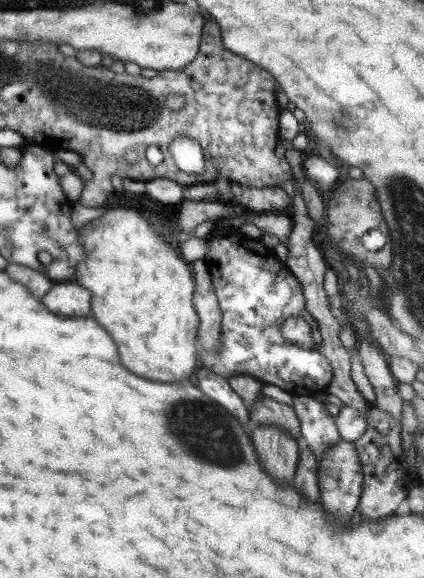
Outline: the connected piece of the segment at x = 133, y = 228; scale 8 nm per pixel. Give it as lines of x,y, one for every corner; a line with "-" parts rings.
107,210
106,213
99,219
88,223
84,228
78,230
78,241
83,245
86,260
78,262
76,266
75,280
78,285
84,286
86,290
91,292
91,315
100,326
104,326
108,330
108,334
112,336
112,340
118,344
118,352
120,352
120,360
124,364
124,368
128,368
132,374
142,376
146,380
154,380
154,382
185,382
192,378
194,370
200,364
197,344
198,326
200,320
196,309
192,302
194,294
194,279
190,264
186,260
182,260
178,254
178,249
172,244
167,243
162,235
160,235
152,224
147,222
147,216
140,216
134,210

